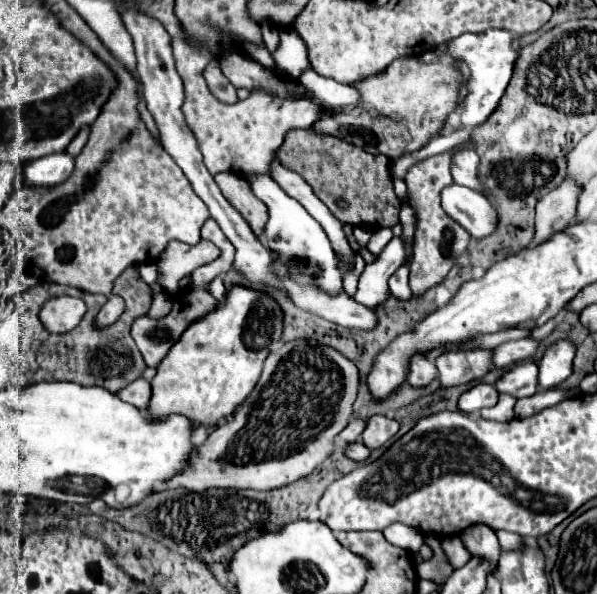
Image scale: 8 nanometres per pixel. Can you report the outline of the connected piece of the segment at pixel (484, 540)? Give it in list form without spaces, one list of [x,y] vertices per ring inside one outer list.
[[[471,525],[461,533],[461,539],[471,555],[497,561],[501,555],[501,545],[497,541],[497,535],[487,525]]]

